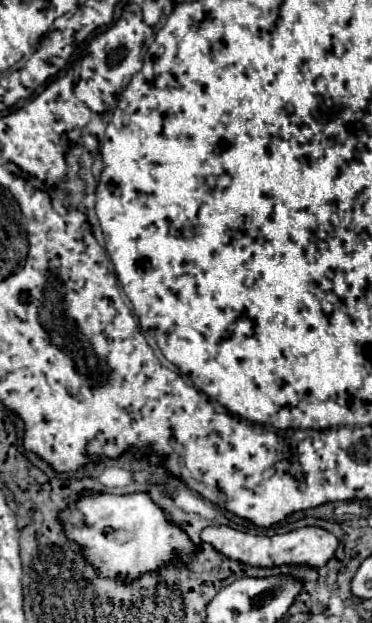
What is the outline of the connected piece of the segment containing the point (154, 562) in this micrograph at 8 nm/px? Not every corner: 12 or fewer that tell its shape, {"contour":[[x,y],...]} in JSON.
{"contour":[[85,492],[61,512],[103,576],[199,550],[147,494]]}

